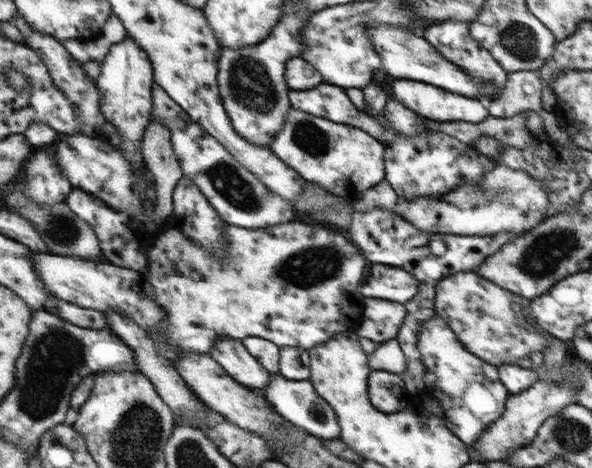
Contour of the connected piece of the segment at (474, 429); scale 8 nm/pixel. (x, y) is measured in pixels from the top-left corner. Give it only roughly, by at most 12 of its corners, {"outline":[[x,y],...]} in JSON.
{"outline":[[437,313],[420,327],[425,387],[470,447],[505,412],[500,368]]}

